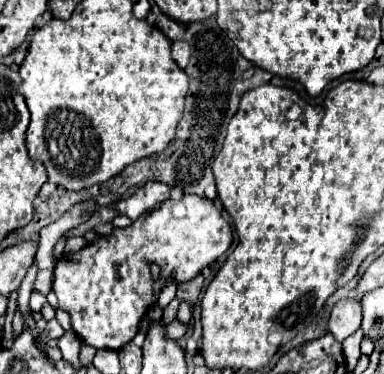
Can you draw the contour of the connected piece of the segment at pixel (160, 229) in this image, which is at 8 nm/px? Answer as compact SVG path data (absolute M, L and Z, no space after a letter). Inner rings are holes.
M184 194L180 200L162 202L158 208L140 216L128 228L114 228L110 236L100 236L100 240L96 240L94 244L88 244L78 252L62 254L54 268L52 290L58 296L58 308L70 314L74 332L86 344L94 348L120 350L136 336L142 316L156 300L160 286L166 278L172 278L176 282L192 280L196 274L202 272L204 266L210 266L216 258L220 258L230 248L230 244L232 244L232 226L224 216L224 210L216 208L216 204L204 196ZM150 262L162 268L162 276L158 282L152 282L148 268Z

